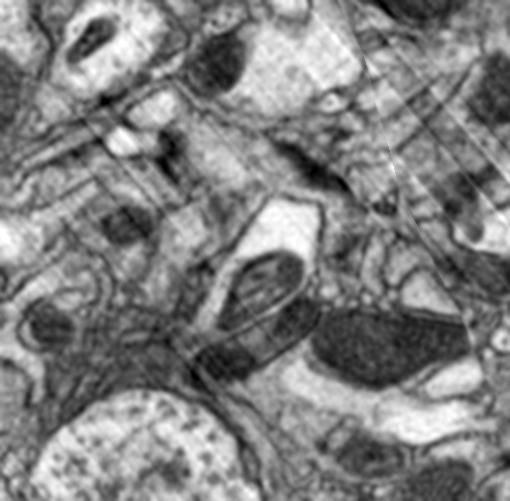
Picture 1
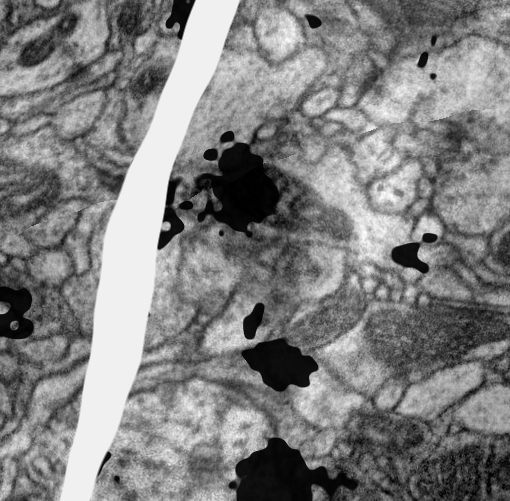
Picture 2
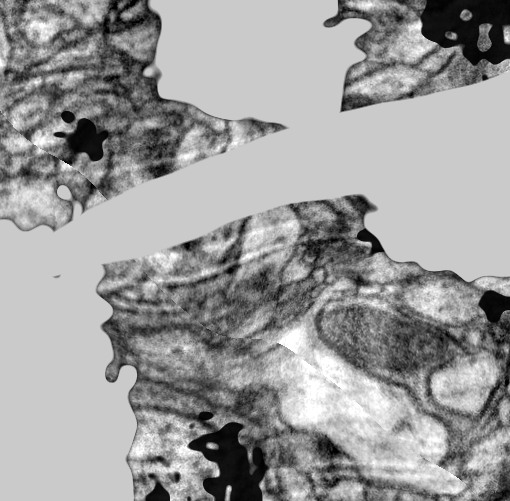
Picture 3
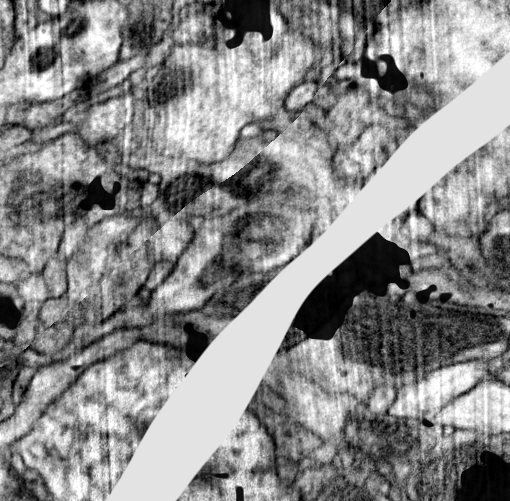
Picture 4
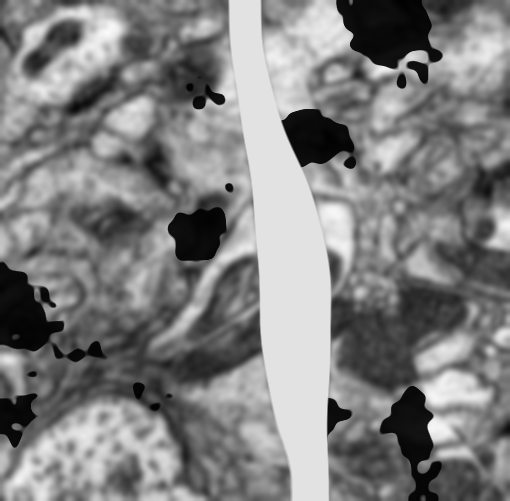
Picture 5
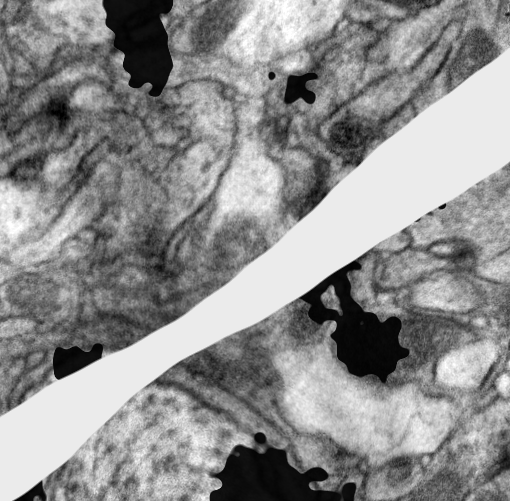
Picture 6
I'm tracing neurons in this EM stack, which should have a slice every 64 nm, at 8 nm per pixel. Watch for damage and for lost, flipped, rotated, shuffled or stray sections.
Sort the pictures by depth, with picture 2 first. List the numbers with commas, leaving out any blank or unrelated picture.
2, 4, 5, 1, 6, 3

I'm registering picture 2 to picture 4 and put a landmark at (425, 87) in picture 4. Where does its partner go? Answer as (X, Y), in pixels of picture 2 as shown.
(481, 121)

